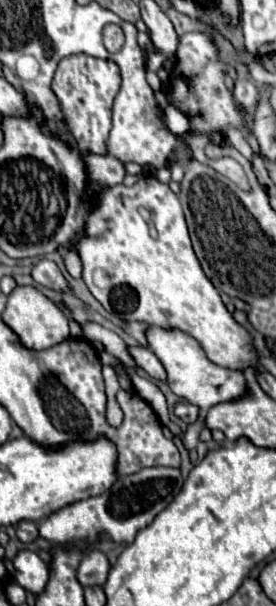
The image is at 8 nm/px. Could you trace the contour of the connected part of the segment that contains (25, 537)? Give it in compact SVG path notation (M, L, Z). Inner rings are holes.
M24 520L21 521L16 527L16 536L17 538L25 543L28 544L36 540L39 536L39 532L37 530L37 526L32 521ZM32 523L32 524L26 524Z

